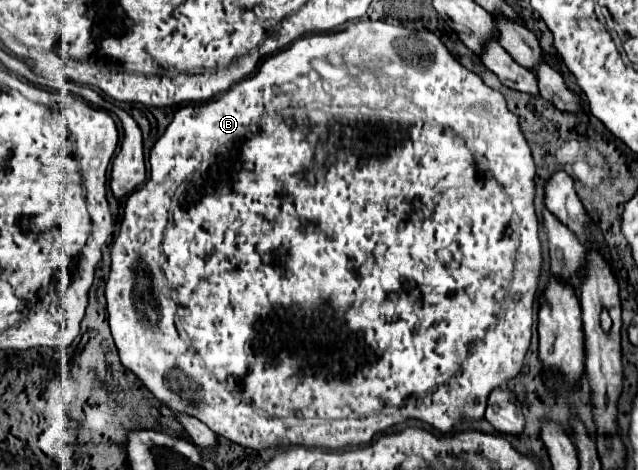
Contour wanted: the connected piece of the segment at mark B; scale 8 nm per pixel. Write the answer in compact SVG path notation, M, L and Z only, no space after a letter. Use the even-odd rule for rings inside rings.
M355 22L343 32L323 32L323 34L311 34L305 38L299 38L289 48L265 58L261 66L249 74L247 78L235 82L227 92L219 94L217 98L209 102L189 104L183 106L173 122L167 126L165 134L155 142L149 154L151 174L147 184L141 186L141 190L135 190L127 202L125 202L125 214L121 220L119 236L115 238L111 246L111 272L109 280L105 284L105 298L107 298L107 312L109 312L109 324L111 334L115 338L115 346L119 350L121 364L129 368L133 374L141 378L141 382L159 398L165 406L171 410L181 410L187 414L193 414L201 422L209 426L217 436L223 436L235 444L241 444L245 448L273 448L273 446L323 446L323 448L343 448L347 444L367 444L377 432L383 432L395 424L401 424L409 418L423 420L431 426L435 426L441 432L449 432L461 418L481 418L487 406L487 396L493 388L503 386L509 378L517 376L517 372L523 366L523 358L527 354L529 342L531 342L531 324L533 324L533 300L537 292L537 278L541 270L541 244L537 238L537 216L533 208L533 176L535 176L535 164L531 158L531 150L519 130L519 122L515 114L507 110L505 98L491 90L481 82L479 76L475 76L471 70L463 68L443 46L443 42L429 30L411 30L405 26L393 26L387 22ZM409 116L413 122L429 122L429 124L401 124L407 122ZM427 396L427 402L405 402L409 398L421 398Z

